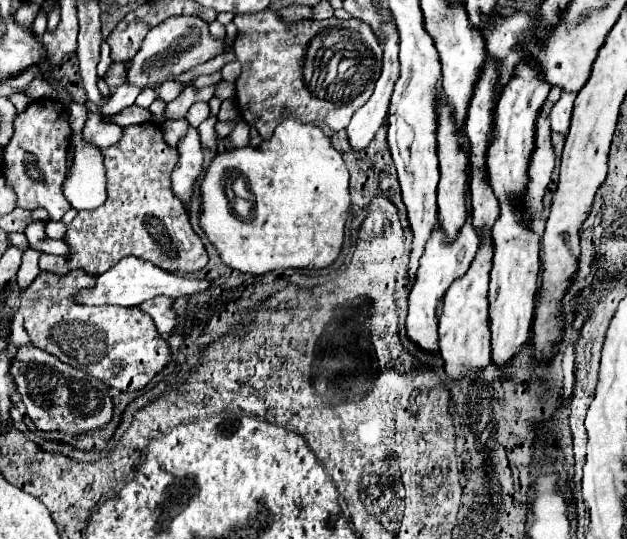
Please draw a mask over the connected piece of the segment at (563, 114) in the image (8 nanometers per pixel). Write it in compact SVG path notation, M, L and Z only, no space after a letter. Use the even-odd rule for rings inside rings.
M563 89L561 91L561 99L557 99L557 103L553 103L553 107L549 109L551 131L559 131L559 133L567 133L569 131L573 101L575 101L575 95Z

